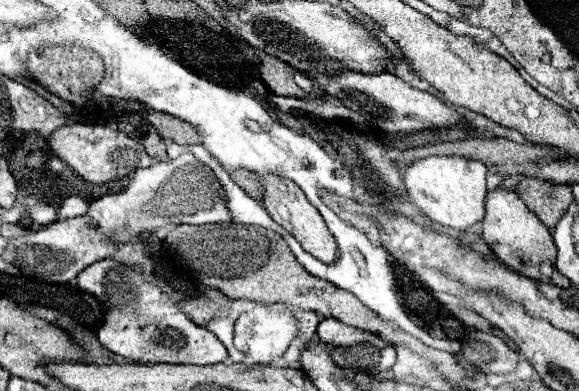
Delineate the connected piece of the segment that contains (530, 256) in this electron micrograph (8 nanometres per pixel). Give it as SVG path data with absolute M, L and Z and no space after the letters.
M496 187L492 191L488 191L486 197L486 217L482 221L484 225L484 233L482 237L486 239L486 243L492 247L492 251L514 271L518 273L528 273L530 267L538 269L538 279L540 279L540 271L542 271L542 263L550 257L556 257L556 243L552 241L552 233L550 229L536 217L536 213L532 213L528 209L528 205L524 205L522 197L506 187Z

